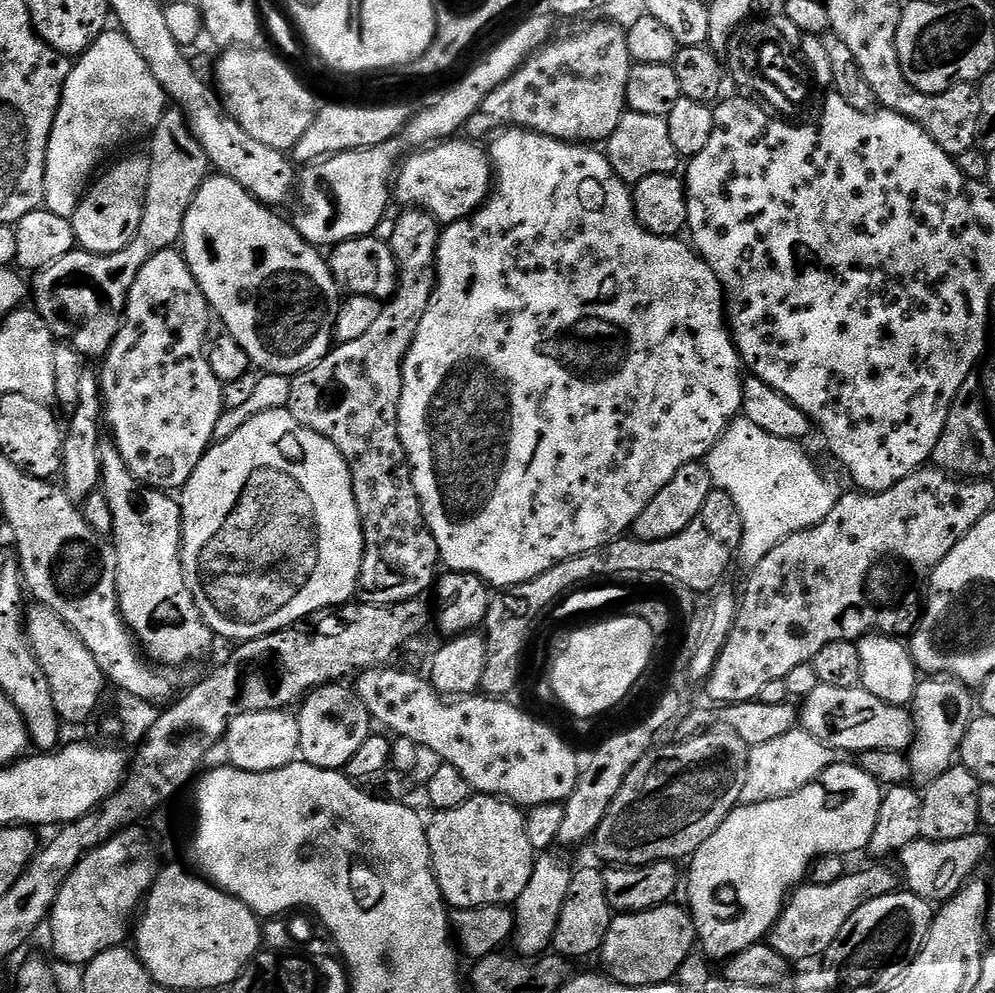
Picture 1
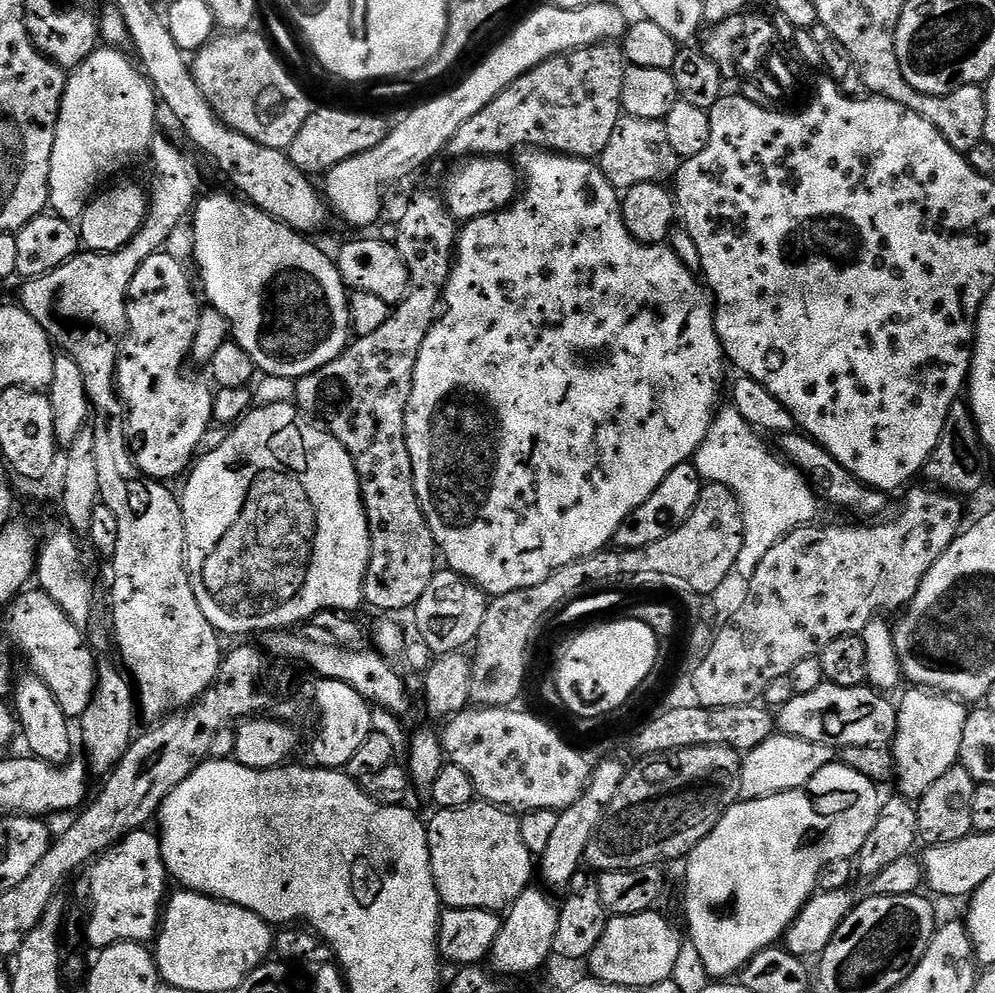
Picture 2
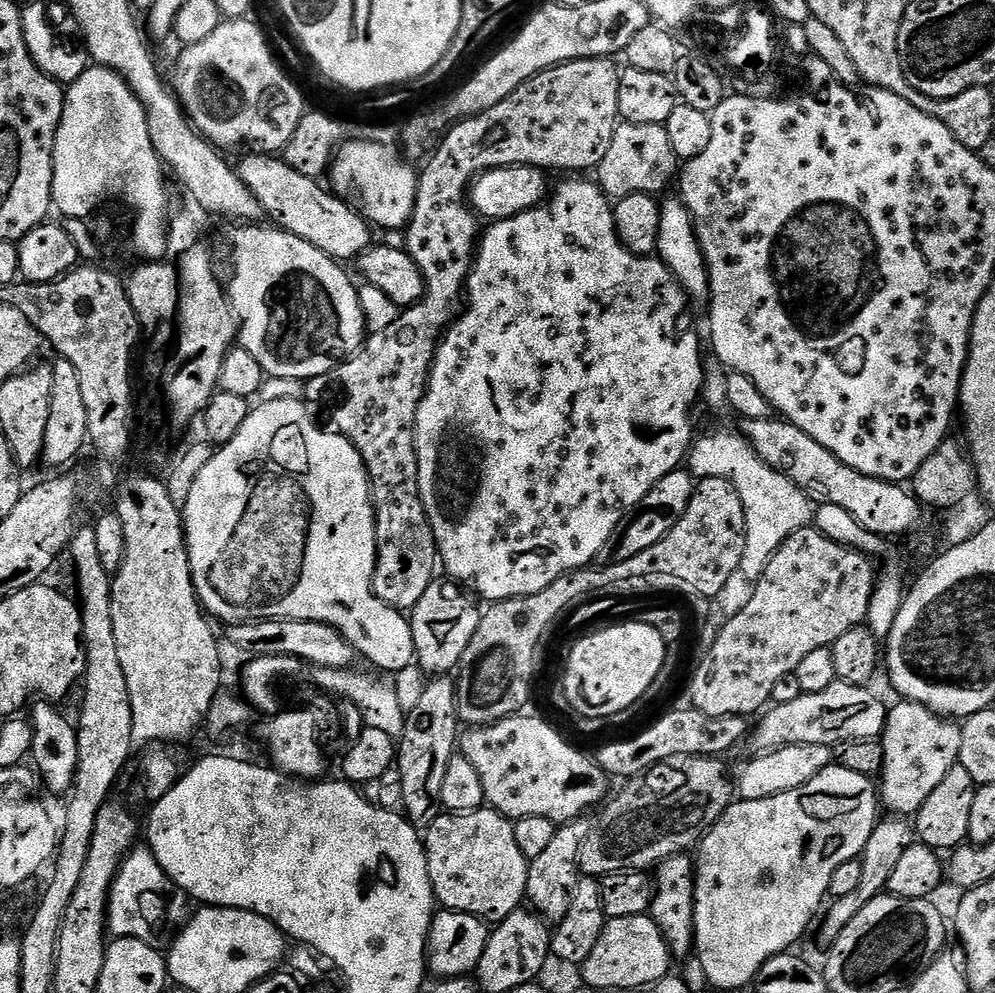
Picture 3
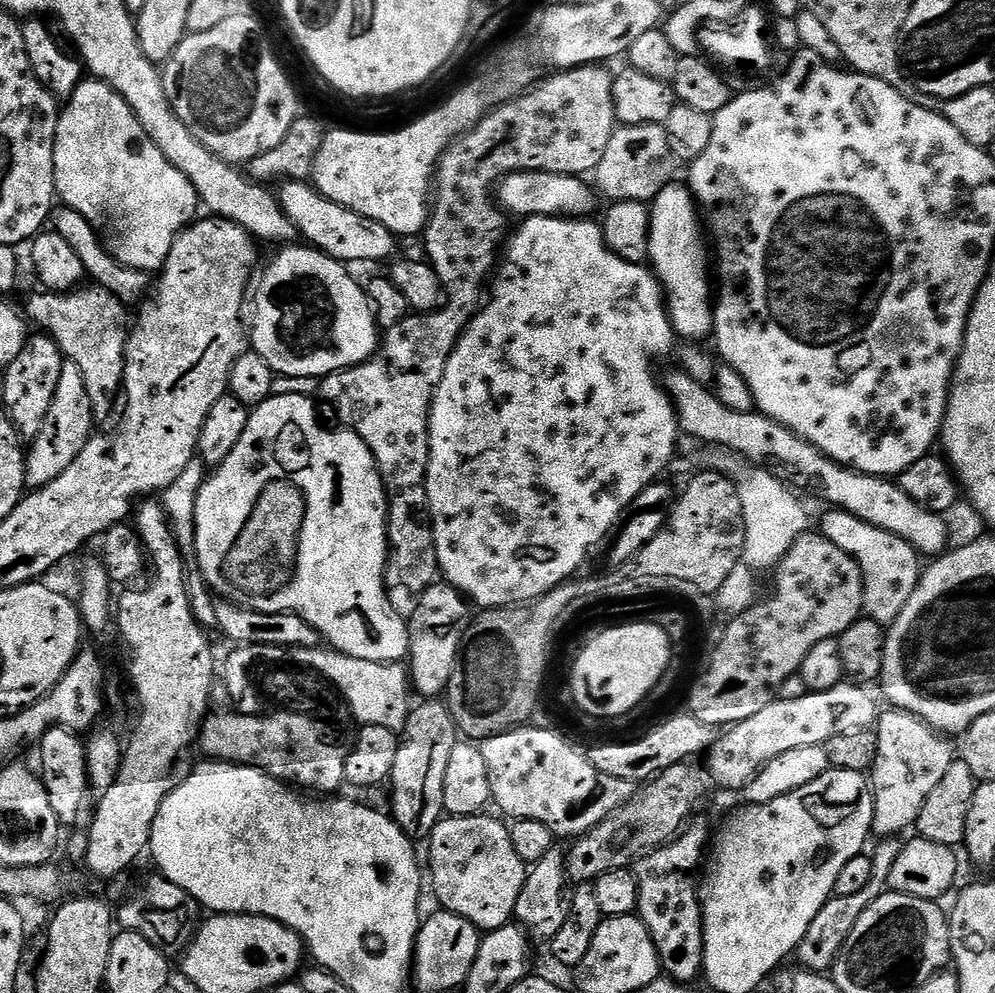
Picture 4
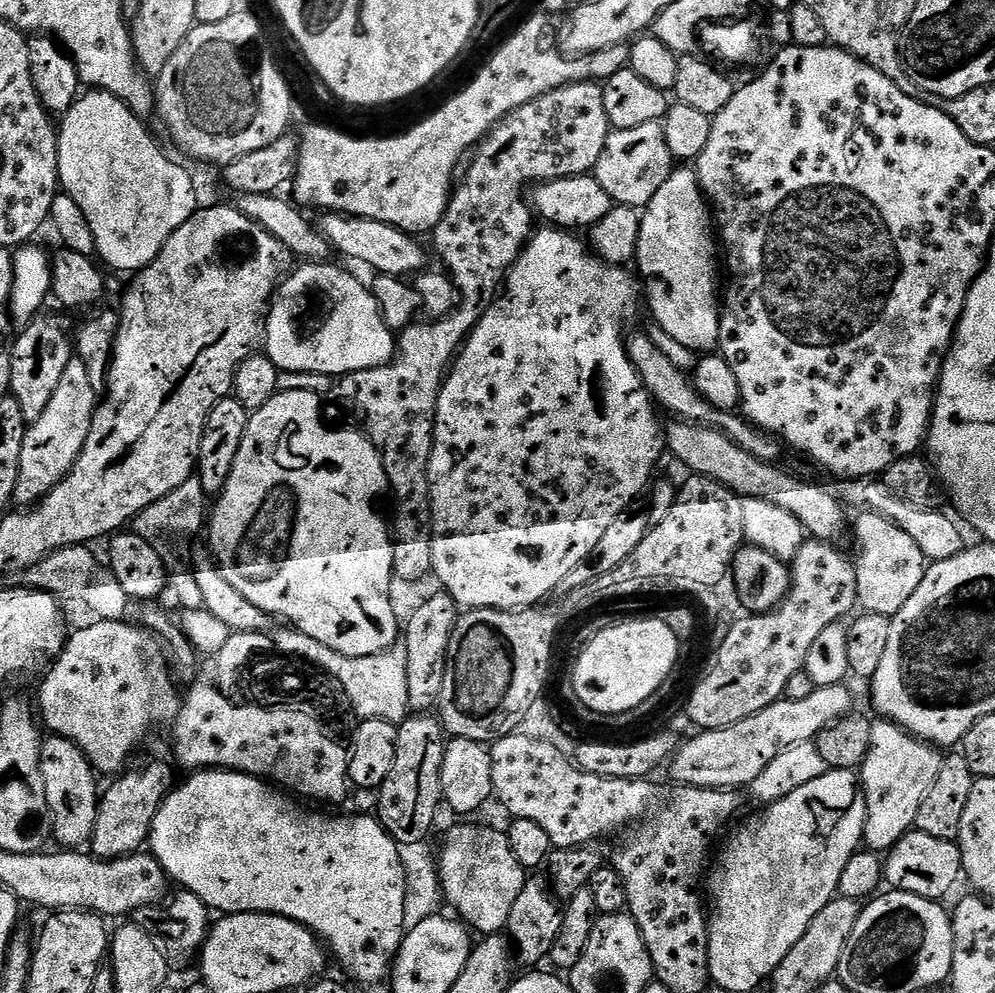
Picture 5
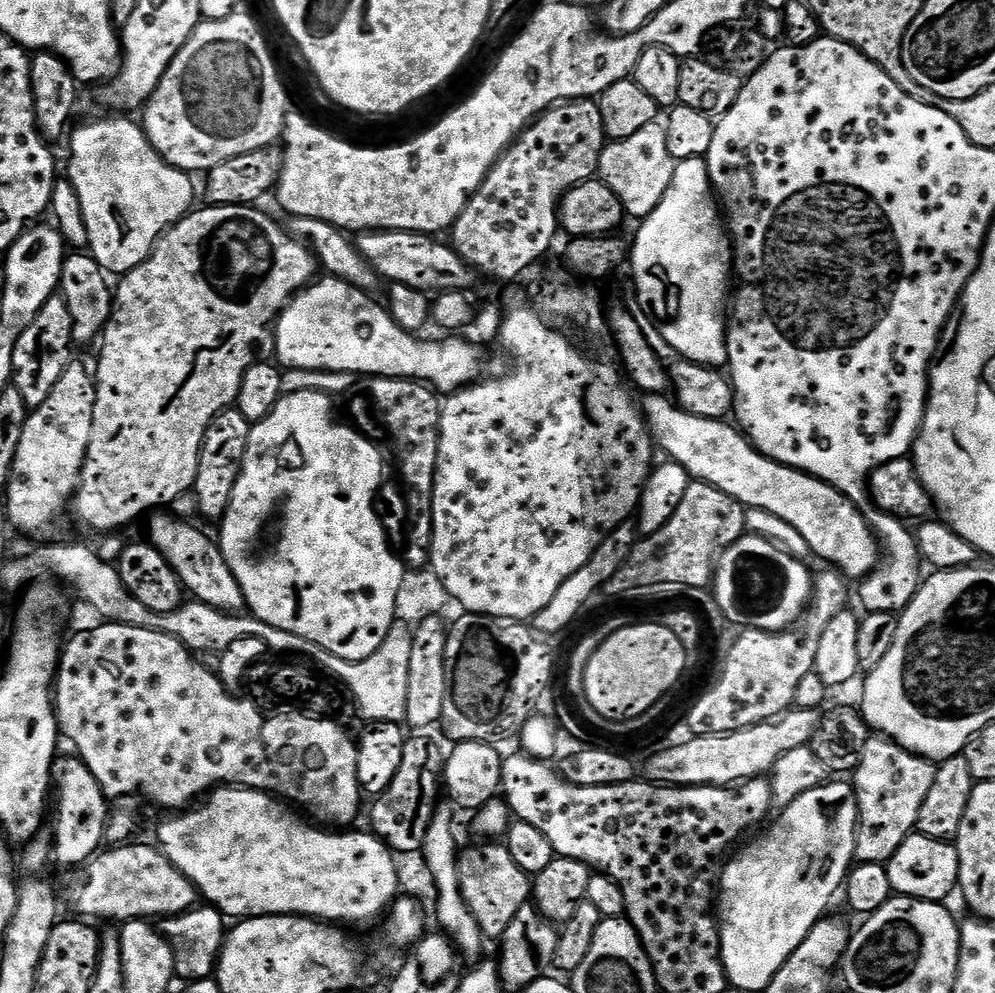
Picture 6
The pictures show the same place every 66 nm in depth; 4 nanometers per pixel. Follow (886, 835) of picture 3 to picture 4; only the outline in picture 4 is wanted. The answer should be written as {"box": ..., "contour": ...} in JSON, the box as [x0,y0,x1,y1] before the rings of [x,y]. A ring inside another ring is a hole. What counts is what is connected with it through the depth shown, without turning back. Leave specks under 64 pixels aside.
{"box":[798,838,902,973],"contour":[[[884,838],[879,841],[880,845],[870,852],[872,857],[872,873],[870,874],[870,883],[866,886],[866,890],[862,890],[859,894],[850,894],[849,896],[833,895],[831,900],[826,902],[826,906],[822,906],[822,910],[818,910],[818,918],[814,918],[814,922],[810,922],[810,930],[806,930],[806,934],[802,938],[798,949],[799,963],[803,967],[808,968],[812,972],[827,973],[832,965],[836,963],[836,959],[840,957],[842,946],[846,942],[846,938],[850,934],[850,930],[854,930],[854,922],[858,922],[858,918],[862,918],[862,914],[885,892],[889,891],[888,879],[890,878],[890,870],[894,870],[894,858],[898,858],[902,844],[896,838]]]}

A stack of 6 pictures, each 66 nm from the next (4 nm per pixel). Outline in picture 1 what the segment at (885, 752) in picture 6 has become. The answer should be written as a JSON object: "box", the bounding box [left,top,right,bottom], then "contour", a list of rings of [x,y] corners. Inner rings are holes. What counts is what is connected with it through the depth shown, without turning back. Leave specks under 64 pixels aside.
{"box":[907,676,977,786],"contour":[[[933,676],[921,679],[917,683],[916,696],[910,705],[910,711],[916,722],[916,737],[907,753],[912,767],[912,780],[917,785],[927,786],[930,782],[934,782],[934,778],[946,774],[946,770],[953,767],[962,738],[977,708],[973,689],[961,680],[947,676]]]}

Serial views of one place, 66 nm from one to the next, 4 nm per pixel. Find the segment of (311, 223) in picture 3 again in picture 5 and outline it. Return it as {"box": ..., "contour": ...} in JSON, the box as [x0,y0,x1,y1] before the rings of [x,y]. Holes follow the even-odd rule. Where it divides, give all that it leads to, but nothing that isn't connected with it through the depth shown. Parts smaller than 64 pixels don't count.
{"box":[318,212,425,278],"contour":[[[329,212],[319,218],[321,219],[318,220],[319,230],[333,253],[341,252],[346,259],[357,260],[358,263],[373,268],[373,273],[382,276],[412,278],[425,271],[424,248],[416,241],[419,239],[415,235],[390,226],[386,222],[357,216],[341,216],[338,212]]]}

